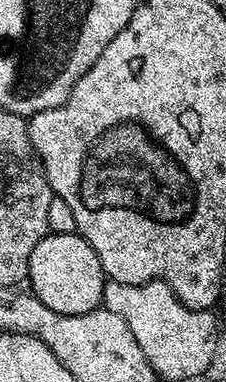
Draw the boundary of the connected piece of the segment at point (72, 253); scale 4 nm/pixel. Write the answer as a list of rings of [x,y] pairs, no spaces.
[[[47,233],[32,249],[30,258],[29,290],[48,309],[65,315],[79,315],[103,306],[102,294],[108,280],[102,271],[100,257],[81,235]]]

